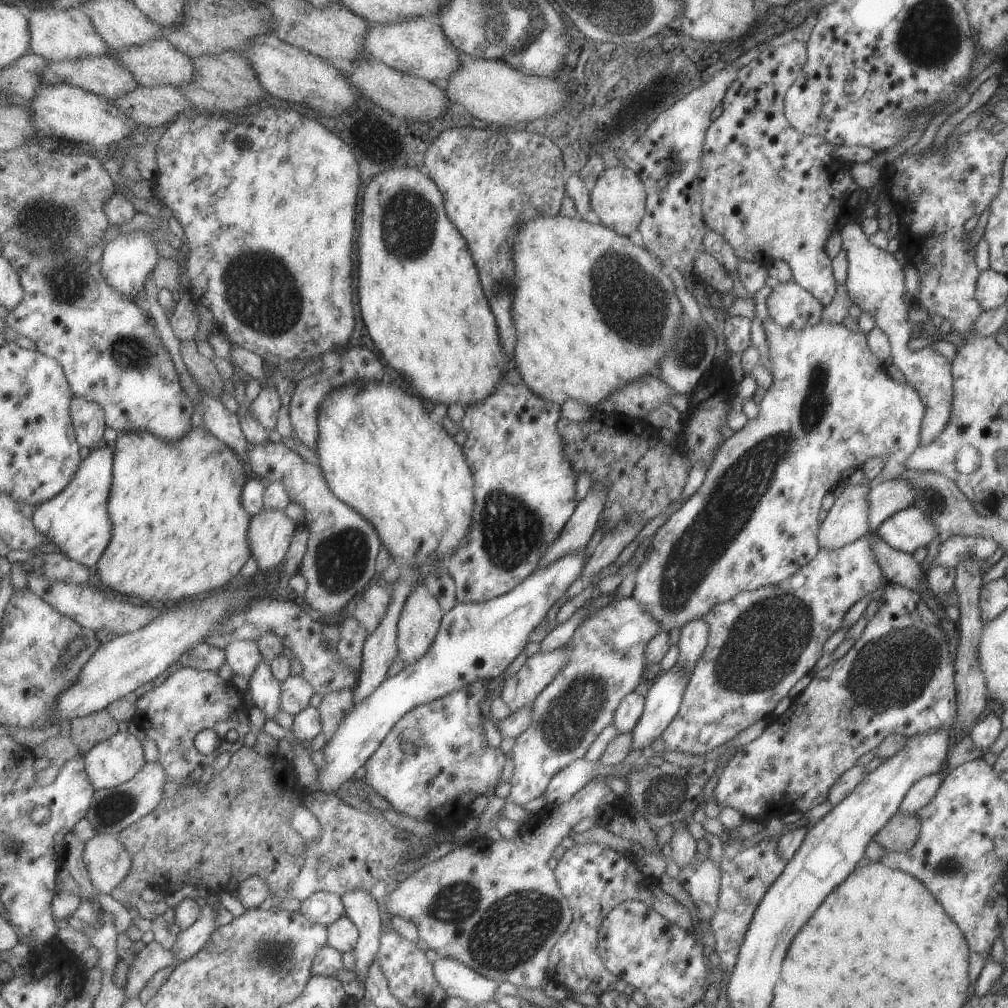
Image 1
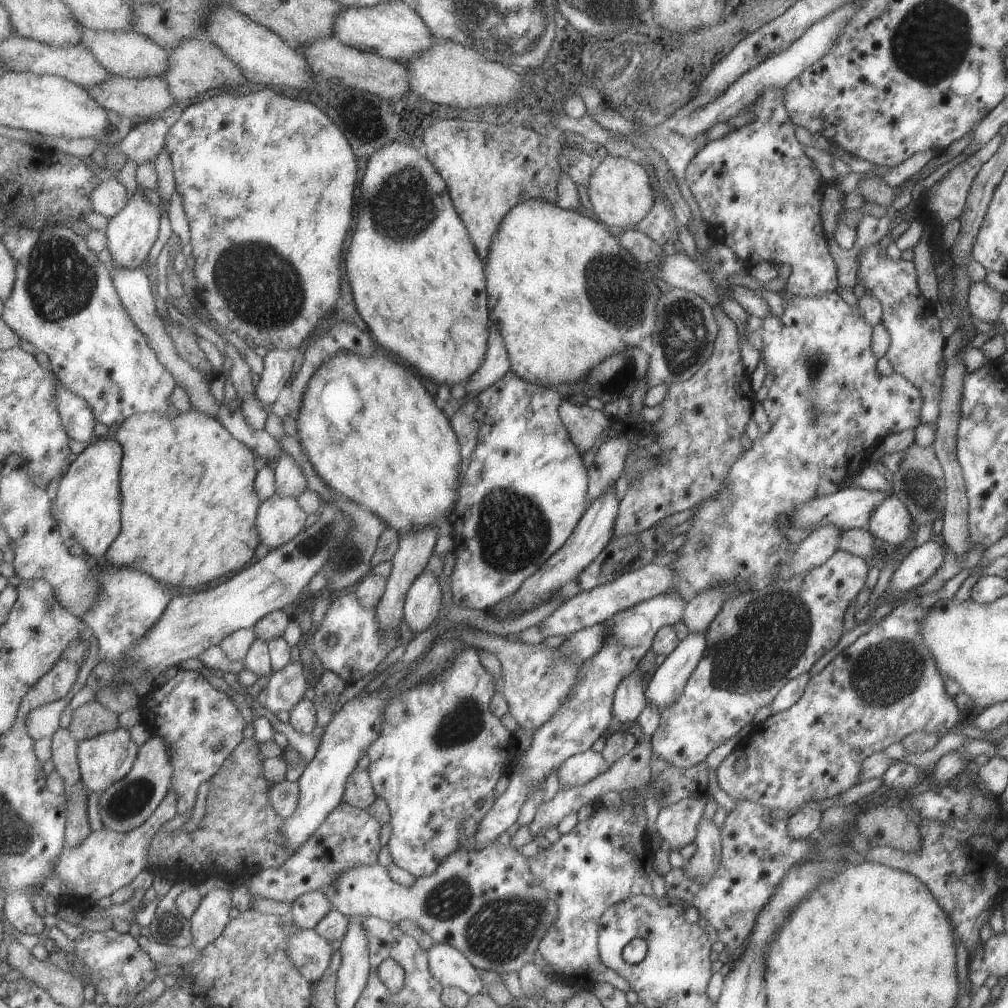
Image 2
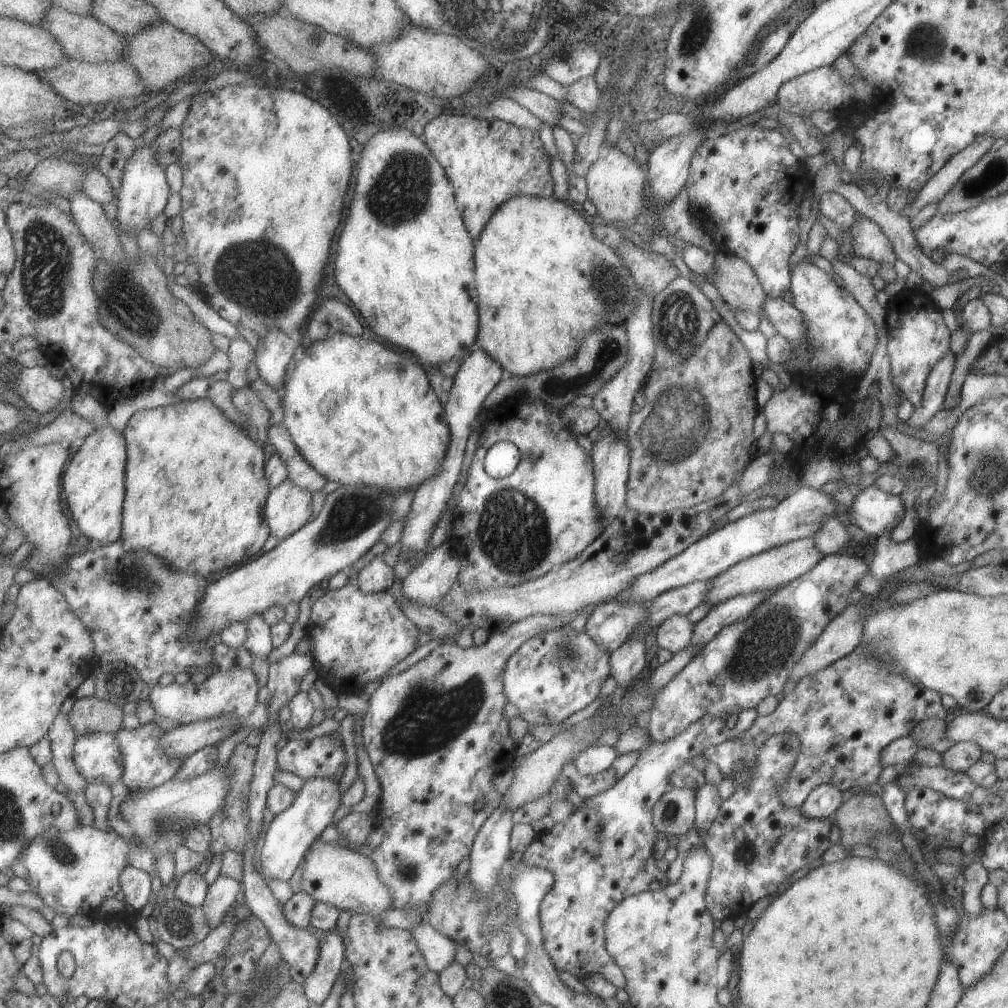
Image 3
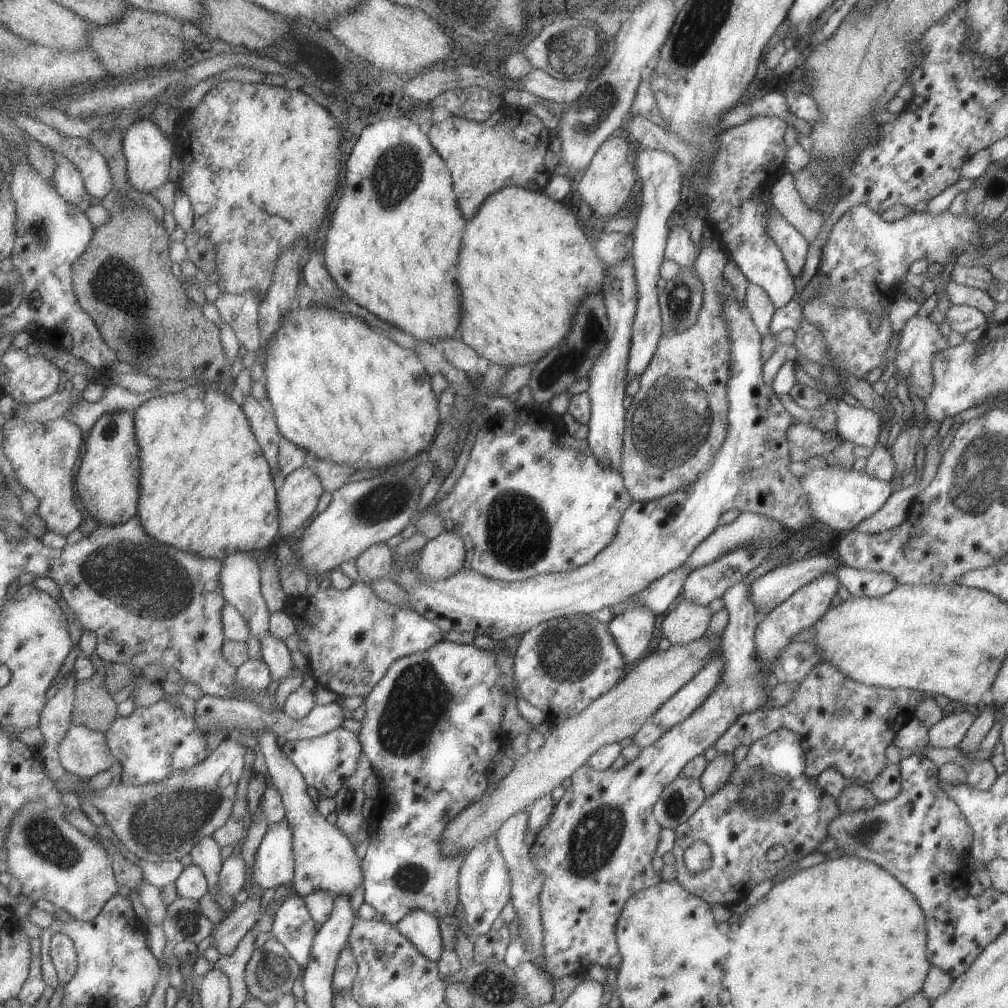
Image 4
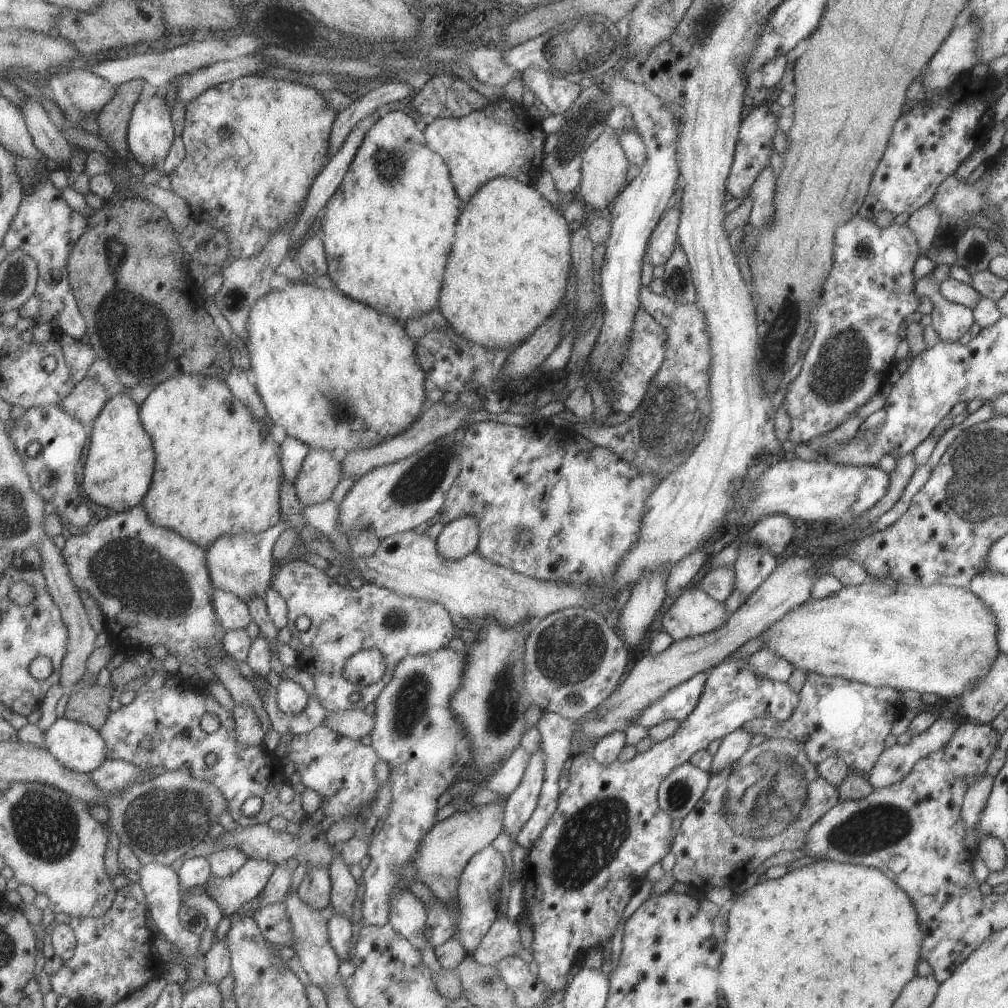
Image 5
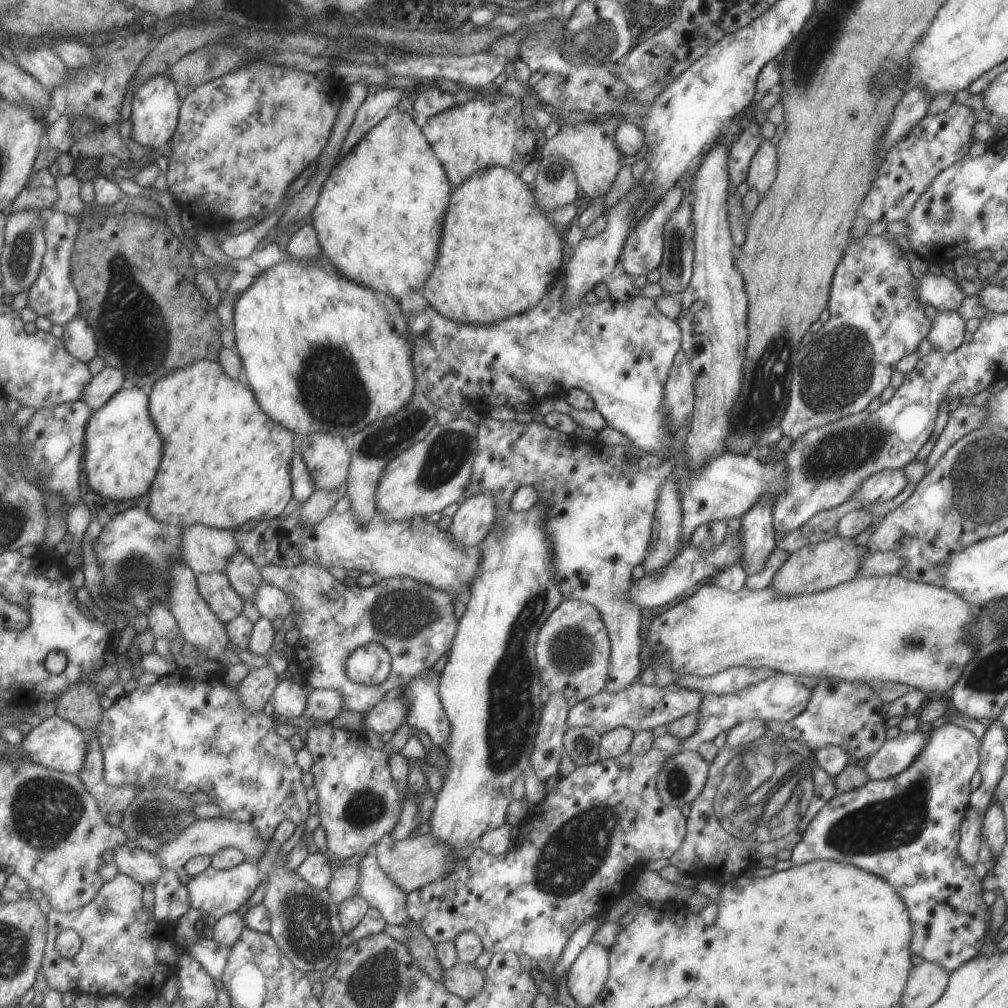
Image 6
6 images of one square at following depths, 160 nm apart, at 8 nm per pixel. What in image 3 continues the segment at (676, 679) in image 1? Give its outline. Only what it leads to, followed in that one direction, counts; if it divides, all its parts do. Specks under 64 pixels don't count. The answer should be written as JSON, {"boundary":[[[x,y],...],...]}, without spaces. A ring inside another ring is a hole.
{"boundary":[[[770,592],[737,595],[724,603],[712,606],[707,614],[694,625],[689,645],[701,650],[702,646],[707,644],[721,627],[744,619]]]}

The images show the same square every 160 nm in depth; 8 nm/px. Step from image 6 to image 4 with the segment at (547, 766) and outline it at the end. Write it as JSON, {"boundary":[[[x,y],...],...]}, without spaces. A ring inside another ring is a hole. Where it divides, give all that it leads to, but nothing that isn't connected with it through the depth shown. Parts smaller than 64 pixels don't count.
{"boundary":[[[528,808],[509,817],[495,833],[500,853],[505,861],[510,876],[510,899],[514,908],[514,916],[517,918],[518,934],[527,961],[545,972],[544,967],[544,931],[540,919],[539,893],[542,889],[544,876],[537,870],[535,863],[530,857],[530,846],[524,841],[524,830],[528,819]]]}

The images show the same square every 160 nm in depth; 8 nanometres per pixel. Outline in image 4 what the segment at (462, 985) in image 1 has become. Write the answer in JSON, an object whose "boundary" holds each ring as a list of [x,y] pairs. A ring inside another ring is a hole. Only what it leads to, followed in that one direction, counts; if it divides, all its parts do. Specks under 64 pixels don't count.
{"boundary":[[[421,909],[414,910],[397,926],[429,960],[441,960],[444,947],[439,917]]]}

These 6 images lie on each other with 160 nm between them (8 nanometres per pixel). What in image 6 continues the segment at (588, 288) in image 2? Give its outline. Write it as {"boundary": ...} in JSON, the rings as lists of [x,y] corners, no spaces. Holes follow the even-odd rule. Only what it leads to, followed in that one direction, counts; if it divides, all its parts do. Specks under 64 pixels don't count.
{"boundary":[[[493,166],[473,174],[453,194],[445,224],[445,242],[441,244],[441,258],[422,295],[441,314],[461,323],[491,324],[533,309],[548,293],[565,260],[561,238],[554,226],[537,206],[531,187],[515,171]]]}

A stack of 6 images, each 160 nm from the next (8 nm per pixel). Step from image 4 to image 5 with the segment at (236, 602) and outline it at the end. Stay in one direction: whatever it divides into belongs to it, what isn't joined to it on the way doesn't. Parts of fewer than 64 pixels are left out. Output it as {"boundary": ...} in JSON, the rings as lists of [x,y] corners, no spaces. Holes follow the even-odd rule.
{"boundary":[[[285,518],[281,522],[259,534],[223,535],[208,550],[208,567],[215,588],[239,595],[247,604],[255,599],[267,598],[276,575],[277,564],[274,550],[278,538],[288,524]]]}

